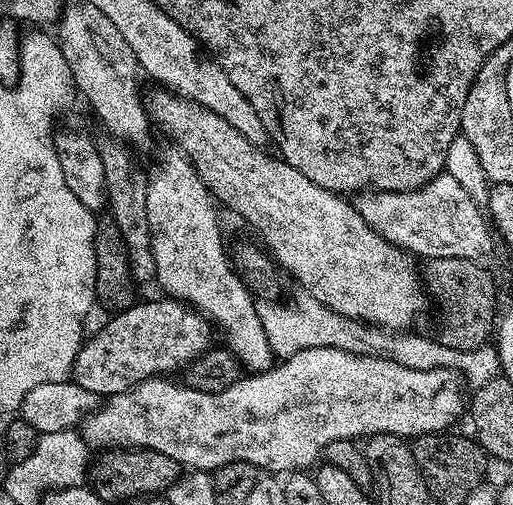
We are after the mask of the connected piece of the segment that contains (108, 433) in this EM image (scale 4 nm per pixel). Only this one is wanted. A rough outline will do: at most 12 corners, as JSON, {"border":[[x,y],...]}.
{"border":[[311,347],[227,391],[155,376],[89,447],[193,471],[316,466],[333,441],[446,432],[453,369]]}

